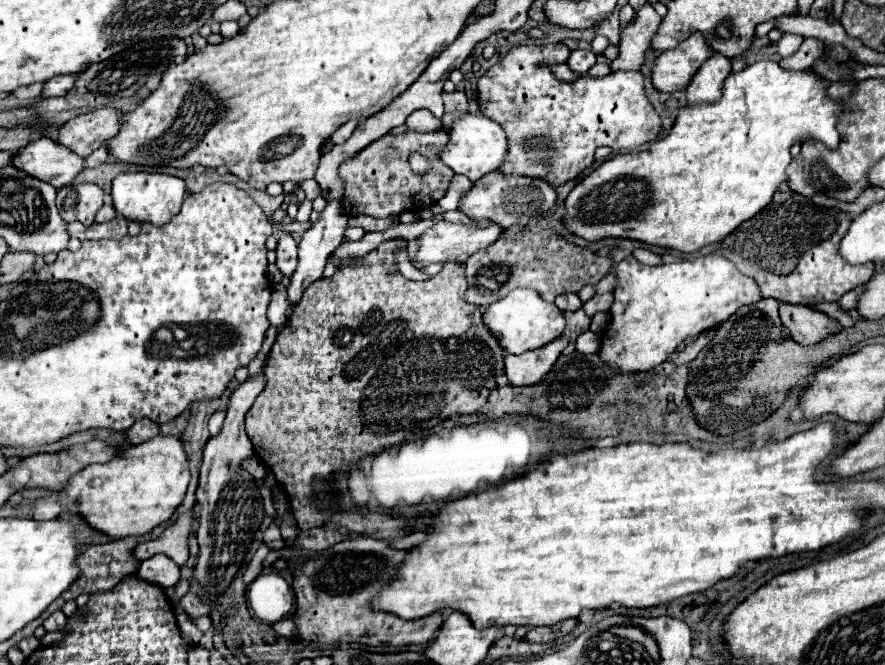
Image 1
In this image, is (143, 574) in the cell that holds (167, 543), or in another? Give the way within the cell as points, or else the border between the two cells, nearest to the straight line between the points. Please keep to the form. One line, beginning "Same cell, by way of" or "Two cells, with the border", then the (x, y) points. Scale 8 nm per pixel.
Two cells, with the border (141, 563), (144, 560), (148, 560), (148, 558), (152, 558), (152, 556), (163, 554), (181, 567)

